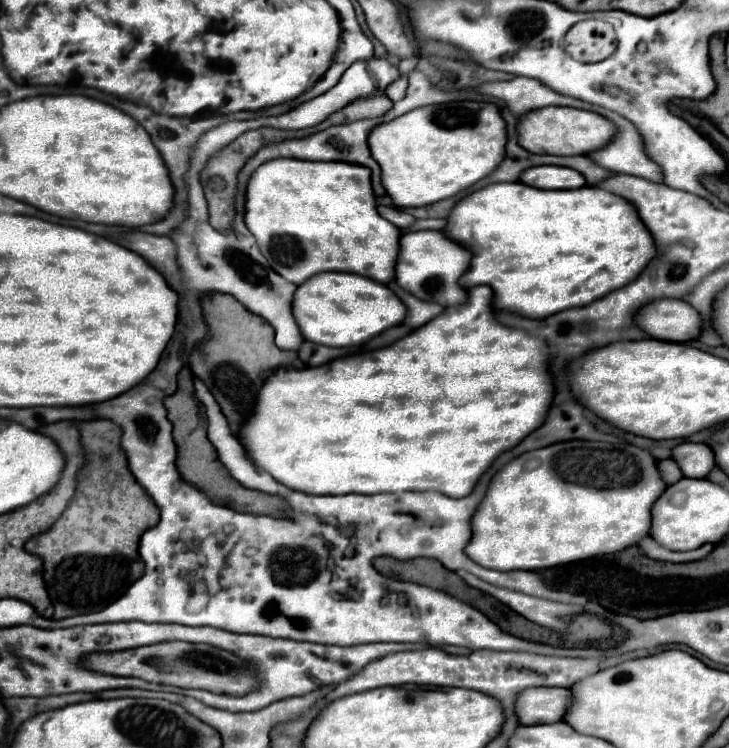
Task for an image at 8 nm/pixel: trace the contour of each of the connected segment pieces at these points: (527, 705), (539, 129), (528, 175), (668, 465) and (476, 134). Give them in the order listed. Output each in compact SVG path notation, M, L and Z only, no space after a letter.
M532 688L518 696L516 714L522 724L554 724L562 722L572 706L568 688Z
M540 108L536 112L528 112L518 122L518 142L522 148L534 154L554 154L554 156L578 156L592 154L592 150L600 150L612 142L612 134L616 134L616 126L608 122L604 116L596 112L586 112L578 108Z
M534 166L522 172L520 182L534 186L534 188L546 188L546 190L572 190L586 186L586 180L580 172L572 168L562 166Z
M660 460L660 462L658 462L658 470L660 470L662 480L664 480L666 484L678 482L678 480L684 476L684 474L680 474L680 468L678 468L676 462L672 462L672 460Z
M460 100L436 106L424 106L412 110L388 124L376 126L368 136L368 146L372 158L382 168L382 184L392 198L394 206L398 208L418 208L428 206L458 192L470 188L478 180L486 178L500 166L506 154L506 122L500 114L500 108L490 102L474 102L474 100Z

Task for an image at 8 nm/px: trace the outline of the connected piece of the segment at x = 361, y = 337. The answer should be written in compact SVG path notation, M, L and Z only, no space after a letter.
M324 272L312 276L308 282L298 286L294 294L294 318L304 330L304 338L314 344L330 348L360 346L382 334L384 330L404 322L406 306L400 298L384 284L360 278L358 274Z

